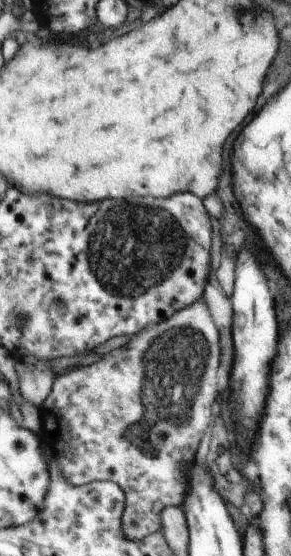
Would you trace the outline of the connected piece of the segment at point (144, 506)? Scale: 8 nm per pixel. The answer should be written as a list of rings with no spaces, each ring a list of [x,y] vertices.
[[[201,301],[195,302],[192,306],[183,308],[179,312],[175,312],[168,320],[155,325],[149,325],[143,331],[133,335],[131,342],[127,342],[125,346],[113,350],[85,368],[71,368],[58,374],[54,378],[51,394],[47,396],[47,400],[43,402],[41,408],[49,408],[49,412],[55,416],[55,420],[59,422],[59,432],[61,432],[61,449],[63,452],[57,454],[59,468],[63,470],[65,478],[73,484],[73,486],[82,486],[94,481],[112,481],[119,484],[121,490],[125,494],[125,510],[122,516],[123,533],[130,540],[142,540],[148,535],[161,531],[161,514],[164,509],[171,506],[180,507],[183,503],[183,494],[185,494],[185,474],[189,470],[189,464],[193,462],[198,452],[199,443],[207,426],[211,420],[211,406],[219,394],[219,386],[217,386],[217,368],[219,368],[219,332],[217,326],[207,310],[207,306]]]

